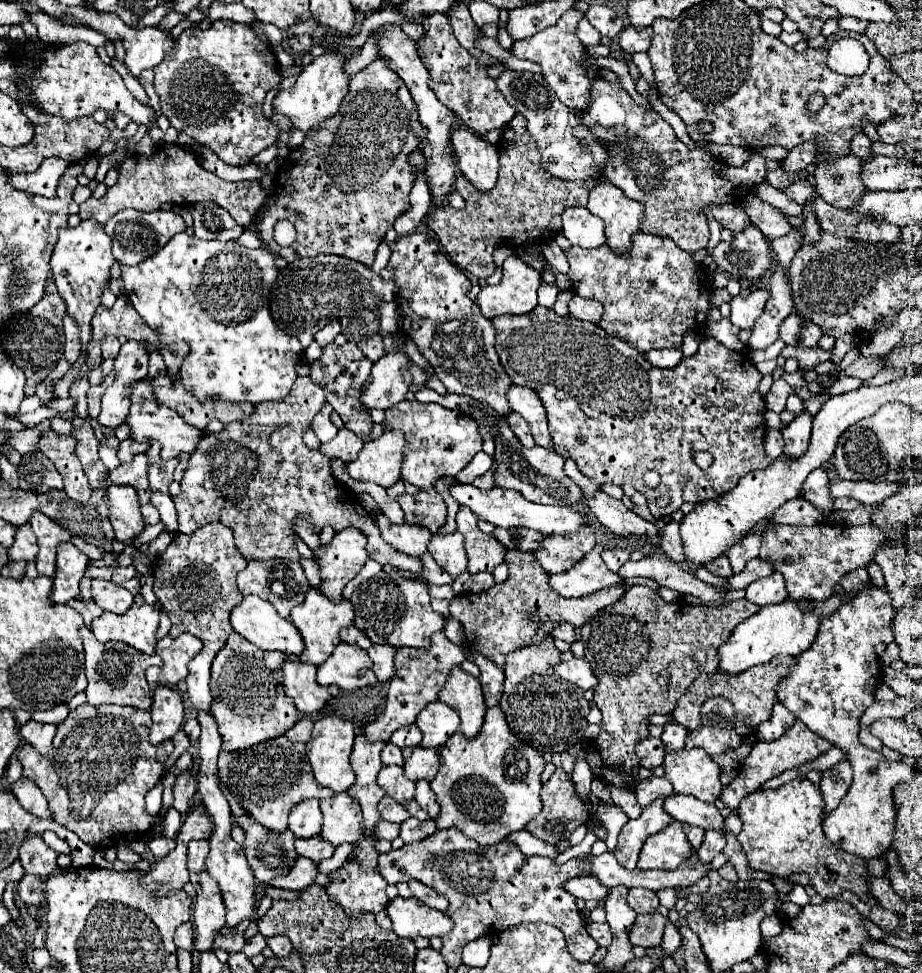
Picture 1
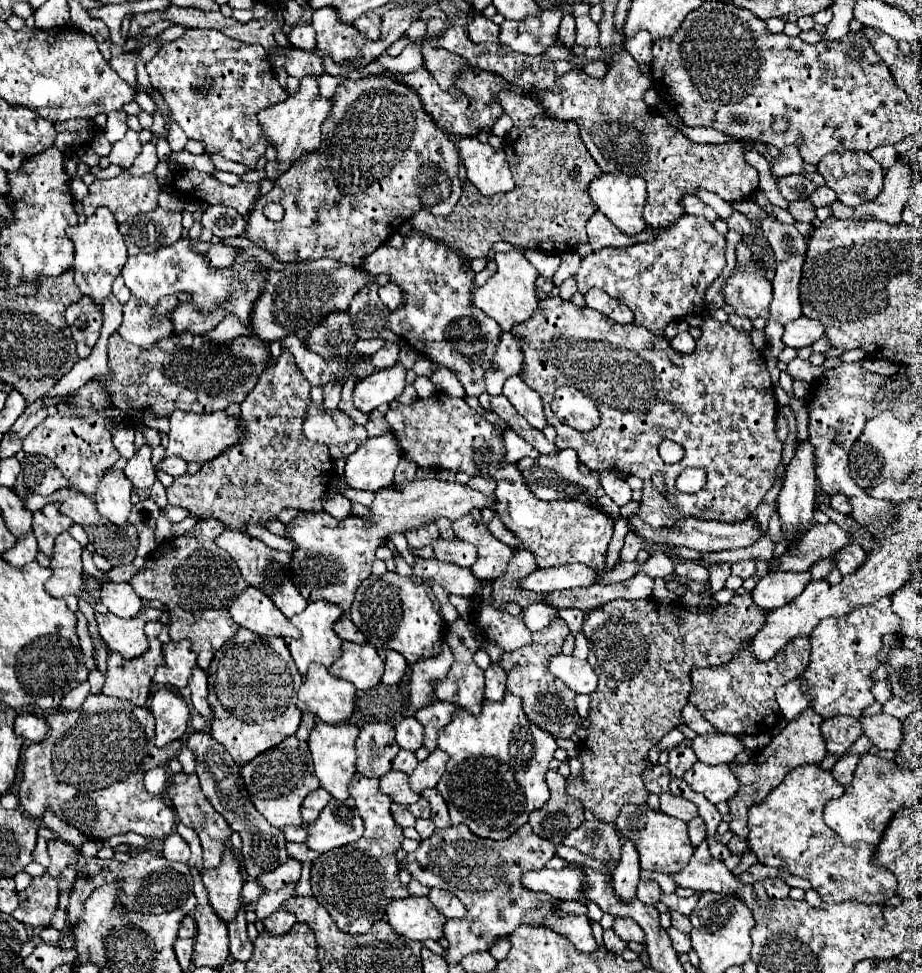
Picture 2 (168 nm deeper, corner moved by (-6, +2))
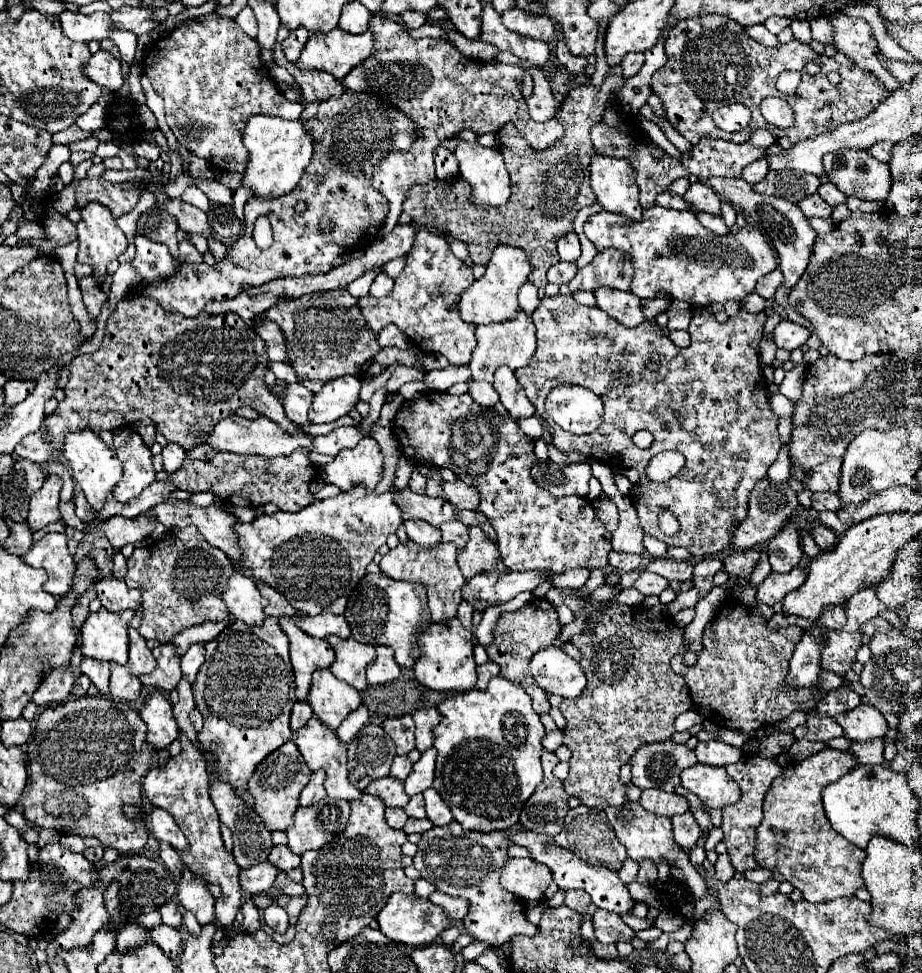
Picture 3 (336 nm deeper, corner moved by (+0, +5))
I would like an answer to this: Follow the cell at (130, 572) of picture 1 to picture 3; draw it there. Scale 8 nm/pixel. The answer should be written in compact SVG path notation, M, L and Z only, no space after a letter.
M117 551L117 553L115 553L113 563L115 563L115 567L113 567L113 577L123 579L123 577L125 577L125 573L127 573L127 559L123 557L123 553L121 553L121 551Z

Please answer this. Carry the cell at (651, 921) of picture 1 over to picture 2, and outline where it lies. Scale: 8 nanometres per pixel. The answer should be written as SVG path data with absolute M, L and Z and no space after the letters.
M615 918L613 922L613 930L617 936L621 936L625 942L643 942L645 940L645 932L639 928L639 924L631 918Z

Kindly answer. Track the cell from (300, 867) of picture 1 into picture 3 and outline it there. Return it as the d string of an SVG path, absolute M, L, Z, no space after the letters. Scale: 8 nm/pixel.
M259 863L255 867L249 867L249 869L243 869L241 875L239 875L239 881L241 881L241 887L245 891L249 891L251 895L255 893L263 893L267 891L273 881L275 881L275 875L277 875L277 867L273 867L271 863Z

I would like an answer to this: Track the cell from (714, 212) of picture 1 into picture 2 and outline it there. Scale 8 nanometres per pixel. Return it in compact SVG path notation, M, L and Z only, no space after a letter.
M689 194L689 196L683 196L683 204L685 204L685 212L687 214L701 214L701 216L705 216L707 220L711 220L711 222L715 222L719 216L717 216L717 212L711 208L711 206L707 206L705 202L701 202L697 196L693 196L693 194Z

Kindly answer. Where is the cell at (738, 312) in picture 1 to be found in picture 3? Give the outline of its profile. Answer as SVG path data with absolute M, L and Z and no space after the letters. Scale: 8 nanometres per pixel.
M659 205L645 209L645 219L641 221L601 211L587 219L585 235L599 253L619 249L631 257L635 267L631 291L641 299L665 295L693 307L743 301L755 291L757 279L777 267L771 247L753 225L747 223L737 233L717 237L691 211L675 211Z

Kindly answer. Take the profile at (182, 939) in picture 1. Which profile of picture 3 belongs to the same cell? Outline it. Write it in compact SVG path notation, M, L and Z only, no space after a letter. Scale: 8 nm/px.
M167 901L165 905L161 905L159 913L161 913L161 917L163 917L163 923L165 923L165 925L171 925L171 927L181 927L183 917L181 917L179 907L177 907L173 901Z

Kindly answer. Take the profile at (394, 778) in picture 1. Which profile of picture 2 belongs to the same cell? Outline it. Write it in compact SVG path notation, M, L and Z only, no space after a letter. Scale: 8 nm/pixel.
M391 770L385 776L381 776L379 788L383 794L389 794L395 802L405 804L405 806L419 800L419 794L409 788L409 776L403 772L397 772L397 770Z

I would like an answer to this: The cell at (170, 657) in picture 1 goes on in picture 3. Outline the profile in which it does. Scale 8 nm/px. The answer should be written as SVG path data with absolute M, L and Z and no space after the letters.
M169 643L159 645L153 649L153 655L157 659L157 667L149 673L147 685L159 691L173 691L181 679L179 655L175 653L175 647Z

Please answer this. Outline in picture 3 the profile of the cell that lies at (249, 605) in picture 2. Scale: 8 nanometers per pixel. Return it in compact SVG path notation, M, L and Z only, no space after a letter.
M233 571L229 577L229 585L221 597L235 619L247 625L261 625L261 621L265 619L263 607L267 605L267 599L259 593L251 577Z

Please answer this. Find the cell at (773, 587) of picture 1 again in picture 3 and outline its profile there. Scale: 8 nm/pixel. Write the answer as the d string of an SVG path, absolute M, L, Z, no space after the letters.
M795 567L789 573L771 573L757 587L757 601L773 607L777 601L783 601L787 593L799 589L805 583L805 579L807 579L807 575L801 567Z

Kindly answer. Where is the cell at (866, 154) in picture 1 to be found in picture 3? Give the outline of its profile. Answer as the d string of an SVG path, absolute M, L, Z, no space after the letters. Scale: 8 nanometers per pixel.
M881 141L881 143L873 145L873 149L869 149L869 153L871 153L875 159L879 159L879 161L889 161L891 149L893 149L893 143L891 143L891 141Z

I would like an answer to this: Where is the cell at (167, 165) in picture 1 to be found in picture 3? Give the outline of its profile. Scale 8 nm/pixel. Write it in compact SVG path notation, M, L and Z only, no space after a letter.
M101 177L81 179L77 185L77 205L85 207L91 201L99 201L113 213L115 219L129 213L139 201L139 187L135 185L113 185Z

